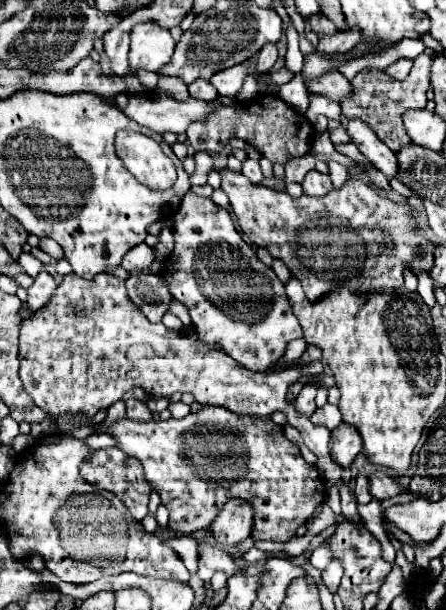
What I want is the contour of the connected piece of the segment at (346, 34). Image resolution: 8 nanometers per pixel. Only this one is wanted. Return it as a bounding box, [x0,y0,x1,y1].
[319,27,363,55]

